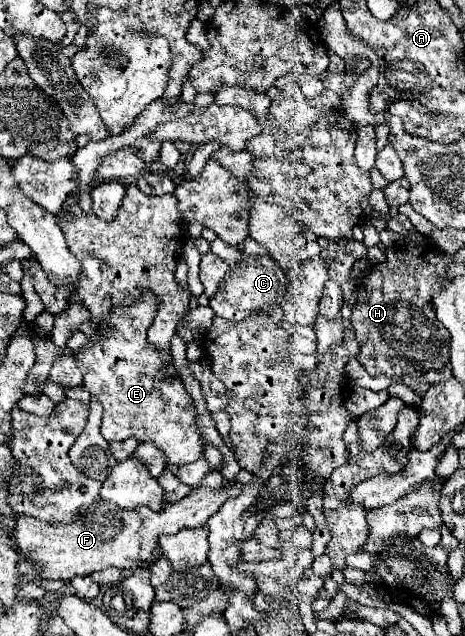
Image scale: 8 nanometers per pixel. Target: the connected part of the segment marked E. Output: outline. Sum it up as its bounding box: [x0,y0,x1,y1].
[76,291,204,465]

